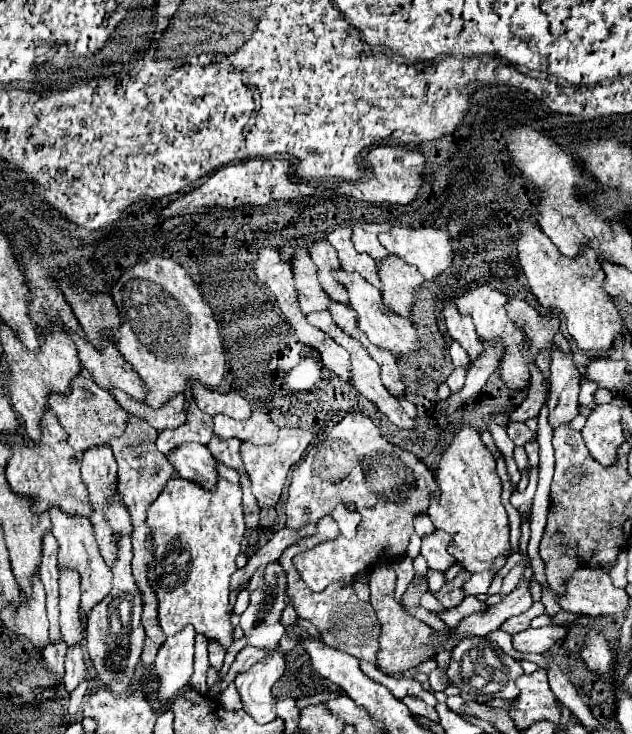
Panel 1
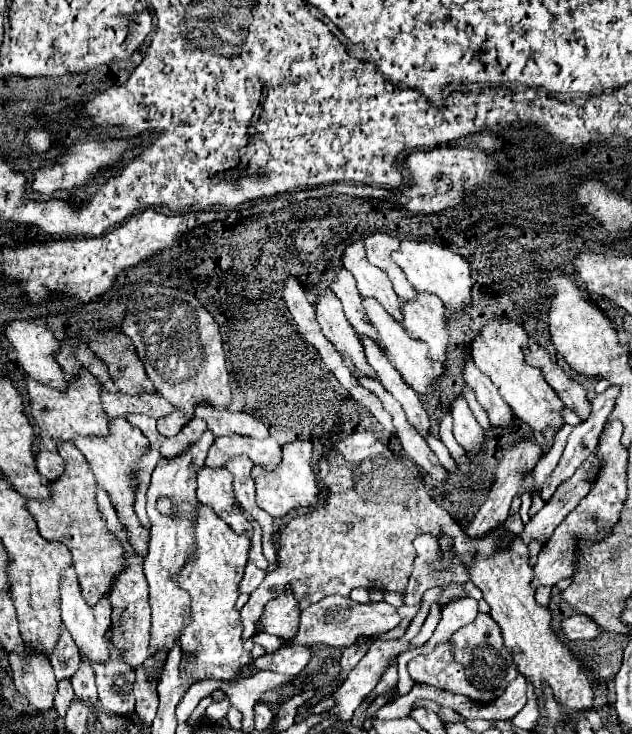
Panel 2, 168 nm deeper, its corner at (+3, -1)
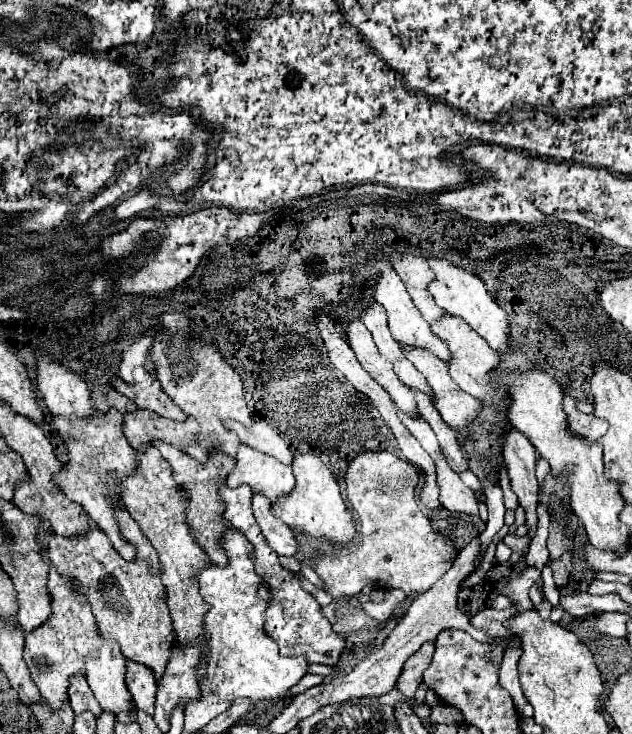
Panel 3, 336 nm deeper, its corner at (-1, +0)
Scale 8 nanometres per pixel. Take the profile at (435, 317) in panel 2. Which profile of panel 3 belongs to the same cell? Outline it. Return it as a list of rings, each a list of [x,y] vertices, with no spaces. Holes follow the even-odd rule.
[[[443,314],[443,318],[439,318],[435,324],[431,324],[431,332],[435,332],[435,336],[439,336],[451,352],[451,360],[447,362],[451,380],[455,380],[455,384],[461,390],[469,392],[471,396],[475,396],[483,402],[493,402],[493,398],[499,392],[497,392],[497,388],[493,388],[493,382],[489,380],[489,372],[497,368],[497,352],[477,332],[473,332],[467,322],[455,318],[455,316],[449,316],[449,314]]]

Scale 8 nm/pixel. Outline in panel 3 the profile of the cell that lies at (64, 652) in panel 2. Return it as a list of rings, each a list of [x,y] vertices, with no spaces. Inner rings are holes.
[[[75,674],[71,676],[71,688],[69,688],[69,698],[71,698],[71,706],[75,710],[75,714],[83,712],[83,710],[91,710],[93,716],[99,716],[101,714],[101,708],[99,708],[99,702],[95,700],[85,676],[81,674]]]

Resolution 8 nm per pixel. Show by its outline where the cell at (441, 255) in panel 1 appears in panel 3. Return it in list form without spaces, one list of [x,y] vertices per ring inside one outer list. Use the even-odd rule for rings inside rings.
[[[427,258],[429,268],[435,272],[435,280],[429,284],[431,296],[437,302],[437,306],[441,306],[445,312],[463,318],[479,336],[483,336],[487,340],[487,344],[491,344],[493,350],[507,350],[509,346],[509,324],[507,324],[507,314],[493,302],[493,298],[487,294],[483,280],[461,268],[455,266],[453,262],[445,260],[445,258]]]

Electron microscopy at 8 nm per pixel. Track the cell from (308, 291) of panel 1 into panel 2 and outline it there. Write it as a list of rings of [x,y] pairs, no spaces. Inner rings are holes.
[[[327,289],[319,295],[315,313],[317,313],[317,321],[323,329],[323,335],[327,335],[331,339],[331,343],[335,345],[335,349],[351,361],[351,365],[355,369],[353,375],[377,379],[375,369],[367,363],[361,339],[357,337],[353,325],[347,321],[341,301],[335,297],[335,293],[331,289]]]

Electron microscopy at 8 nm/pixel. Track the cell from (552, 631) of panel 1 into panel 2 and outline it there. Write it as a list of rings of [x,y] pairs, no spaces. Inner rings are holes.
[[[573,615],[561,623],[561,631],[567,639],[595,639],[601,635],[599,625],[589,615]]]

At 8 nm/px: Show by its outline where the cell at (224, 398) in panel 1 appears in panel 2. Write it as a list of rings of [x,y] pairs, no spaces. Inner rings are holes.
[[[199,405],[195,417],[207,421],[207,425],[215,437],[221,437],[221,435],[247,435],[247,437],[255,437],[255,439],[269,437],[267,427],[249,413],[233,413],[233,411],[219,413],[217,409]]]

